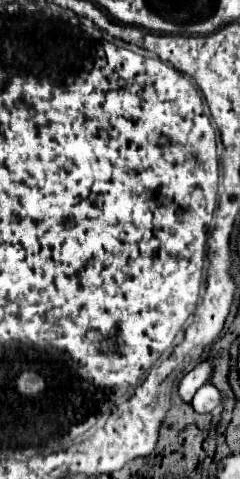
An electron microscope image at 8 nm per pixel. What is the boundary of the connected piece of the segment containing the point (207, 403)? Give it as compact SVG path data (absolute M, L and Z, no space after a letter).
M212 383L202 385L202 389L198 389L194 399L192 399L192 407L198 413L212 413L220 405L222 405L222 395L220 395L220 391Z

